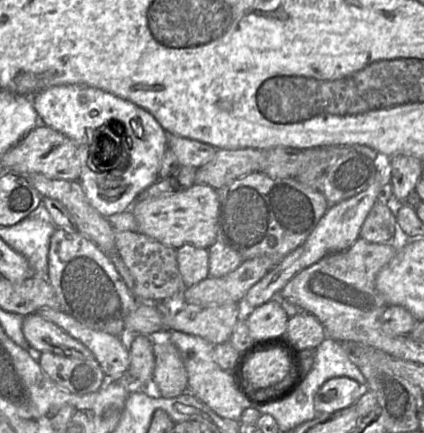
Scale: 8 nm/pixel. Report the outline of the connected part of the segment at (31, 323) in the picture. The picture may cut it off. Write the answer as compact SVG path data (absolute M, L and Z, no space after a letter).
M37 313L23 317L22 332L33 354L51 352L66 357L93 359L92 352L54 323Z

